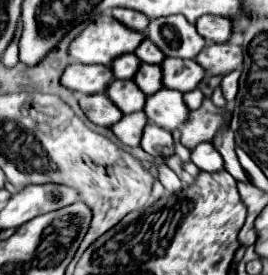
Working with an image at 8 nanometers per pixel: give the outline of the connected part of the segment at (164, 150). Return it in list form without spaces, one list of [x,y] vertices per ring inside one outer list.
[[[148,124],[144,128],[144,134],[142,134],[142,144],[140,144],[148,154],[152,154],[154,158],[160,158],[160,156],[172,156],[174,154],[174,138],[168,130],[160,128],[160,126],[152,126]]]

